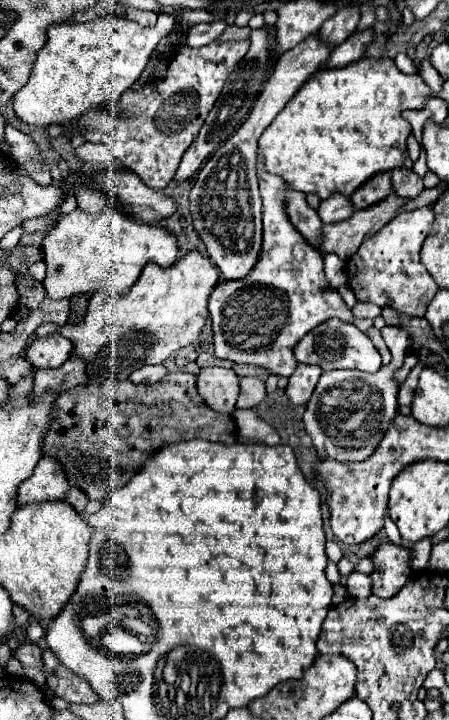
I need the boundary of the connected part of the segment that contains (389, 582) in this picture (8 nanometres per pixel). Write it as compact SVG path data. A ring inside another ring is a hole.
M391 542L377 548L373 554L373 562L377 570L371 574L373 578L373 594L379 598L393 598L405 582L411 578L411 550L395 546Z

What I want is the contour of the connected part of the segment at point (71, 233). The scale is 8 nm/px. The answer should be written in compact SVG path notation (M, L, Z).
M111 206L97 216L89 216L79 208L61 216L55 228L43 238L41 250L47 264L43 286L53 300L99 290L105 290L109 296L121 296L129 292L145 264L155 262L161 268L169 268L177 260L175 236L167 228L137 224L131 216Z

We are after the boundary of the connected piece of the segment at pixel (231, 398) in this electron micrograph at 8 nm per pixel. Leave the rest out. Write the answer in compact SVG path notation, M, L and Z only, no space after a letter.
M201 368L197 390L209 408L221 414L233 414L239 396L239 376L229 368Z

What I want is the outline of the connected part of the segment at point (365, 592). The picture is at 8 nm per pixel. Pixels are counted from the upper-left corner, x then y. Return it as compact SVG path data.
M353 572L347 578L347 590L349 590L349 596L353 596L353 598L371 596L371 580L369 580L369 576L361 574L361 572Z

